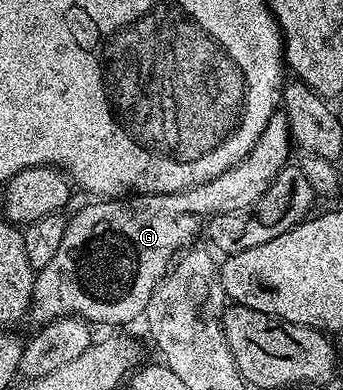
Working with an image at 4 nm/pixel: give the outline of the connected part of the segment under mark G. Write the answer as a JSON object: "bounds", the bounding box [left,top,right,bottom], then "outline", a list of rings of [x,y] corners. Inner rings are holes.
{"bounds":[31,112,294,328],"outline":[[[277,112],[270,116],[266,128],[262,128],[262,136],[258,136],[251,152],[237,166],[231,166],[206,184],[191,186],[189,190],[179,190],[173,194],[132,194],[111,200],[92,200],[89,206],[82,207],[76,215],[68,218],[58,252],[50,264],[46,264],[46,268],[36,274],[36,283],[32,289],[31,321],[47,324],[58,318],[83,318],[89,324],[105,322],[112,326],[108,328],[120,328],[123,322],[139,319],[148,307],[156,286],[168,273],[174,256],[191,243],[188,241],[199,230],[201,233],[205,229],[205,220],[254,205],[268,191],[278,172],[289,165],[292,146],[294,139],[292,129],[288,126],[288,115]]]}

